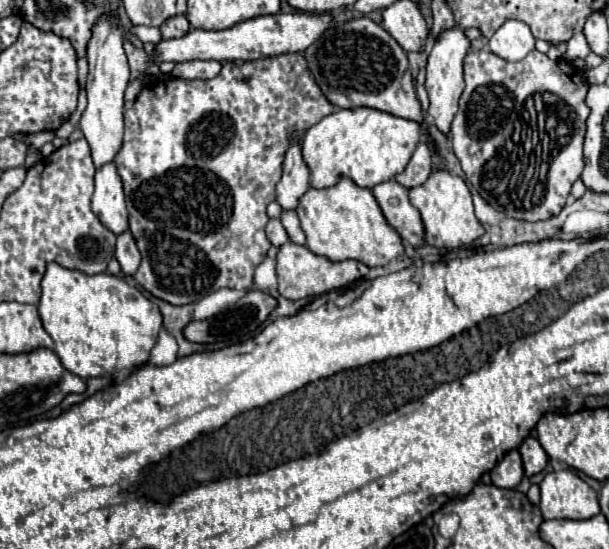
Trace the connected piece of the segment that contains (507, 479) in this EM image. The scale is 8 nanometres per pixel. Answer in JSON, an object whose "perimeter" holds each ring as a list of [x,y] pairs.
{"perimeter":[[[510,450],[506,458],[490,472],[492,484],[498,488],[516,488],[524,476],[522,472],[522,458],[518,450]]]}

